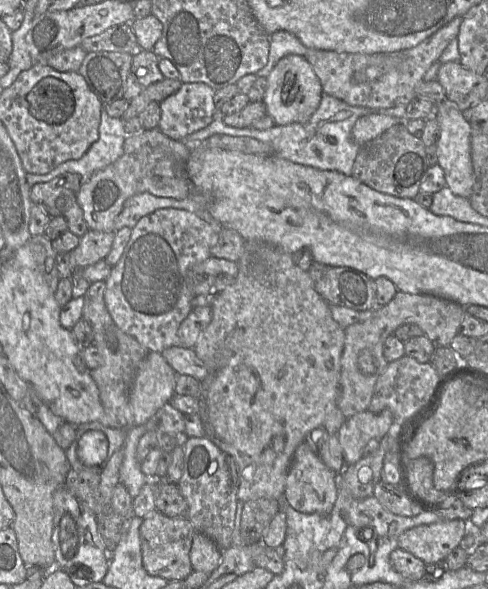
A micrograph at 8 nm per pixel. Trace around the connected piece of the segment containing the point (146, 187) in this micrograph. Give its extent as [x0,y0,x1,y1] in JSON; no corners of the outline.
[76,128,191,233]

